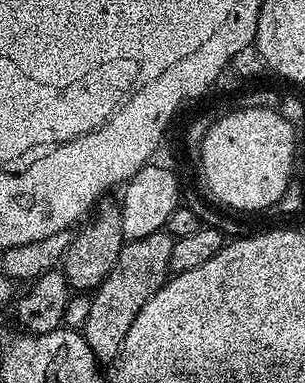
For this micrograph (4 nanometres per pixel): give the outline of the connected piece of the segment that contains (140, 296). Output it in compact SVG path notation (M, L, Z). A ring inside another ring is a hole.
M167 230L155 231L150 233L150 237L125 242L122 253L118 253L118 261L114 265L114 269L110 269L106 281L102 281L102 285L97 287L91 296L90 317L86 317L82 334L86 345L90 345L90 349L101 364L111 364L112 360L118 357L118 353L122 349L122 341L126 341L126 333L130 333L130 325L134 325L134 317L138 317L142 305L146 305L146 301L150 301L150 297L154 297L156 290L168 282L170 278L168 266L173 242L174 240Z

